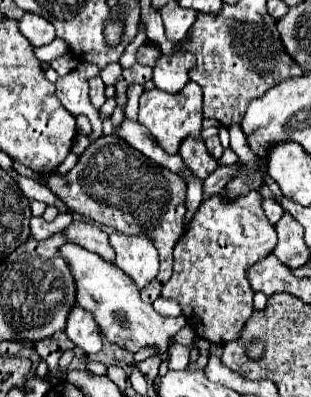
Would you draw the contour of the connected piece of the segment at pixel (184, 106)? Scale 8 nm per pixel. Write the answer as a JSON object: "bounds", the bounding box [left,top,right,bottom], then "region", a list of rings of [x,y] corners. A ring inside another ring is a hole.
{"bounds":[138,81,202,155],"region":[[[190,81],[182,93],[170,95],[164,93],[160,89],[152,89],[152,91],[144,91],[140,95],[140,109],[138,109],[138,123],[142,123],[144,127],[150,129],[152,137],[156,139],[156,143],[170,155],[176,155],[180,149],[180,143],[186,137],[200,137],[202,131],[202,91],[200,87]]]}

